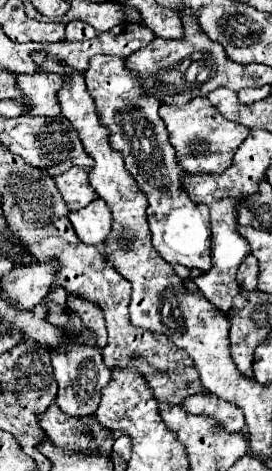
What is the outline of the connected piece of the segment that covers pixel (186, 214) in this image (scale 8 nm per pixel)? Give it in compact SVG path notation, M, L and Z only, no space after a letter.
M91 57L89 69L85 71L85 83L89 95L95 99L97 111L101 113L101 123L111 131L111 147L123 155L127 171L149 199L147 215L153 233L153 247L167 263L179 263L187 269L207 273L211 269L209 209L205 205L195 205L185 189L181 189L181 175L185 171L177 163L165 123L157 115L157 97L145 95L141 79L133 69L125 67L123 57Z

